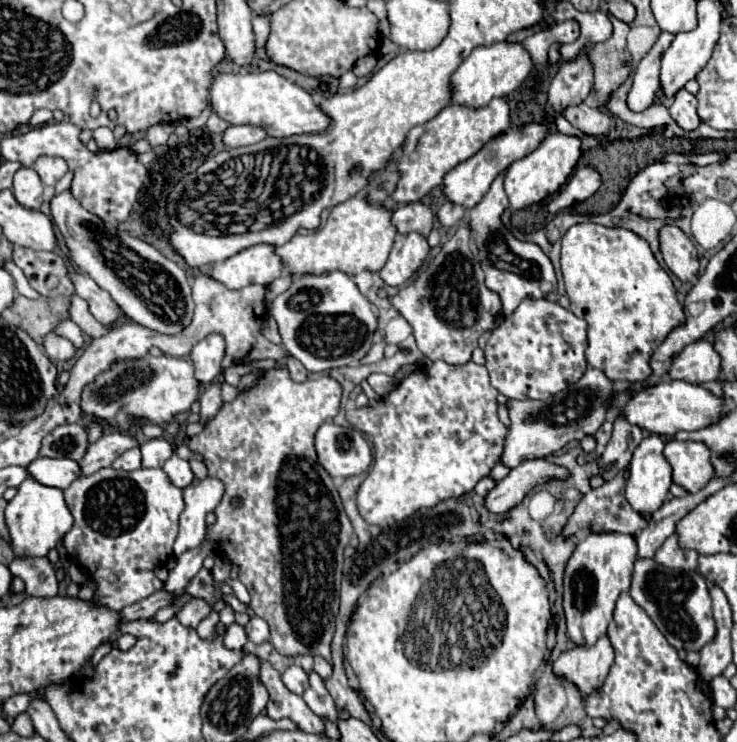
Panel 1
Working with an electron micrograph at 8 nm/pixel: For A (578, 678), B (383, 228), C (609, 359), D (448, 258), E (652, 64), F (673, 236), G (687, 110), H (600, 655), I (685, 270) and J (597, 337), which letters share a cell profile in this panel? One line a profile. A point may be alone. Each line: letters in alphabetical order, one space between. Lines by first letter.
A H
B
C J
D
E
F I
G

